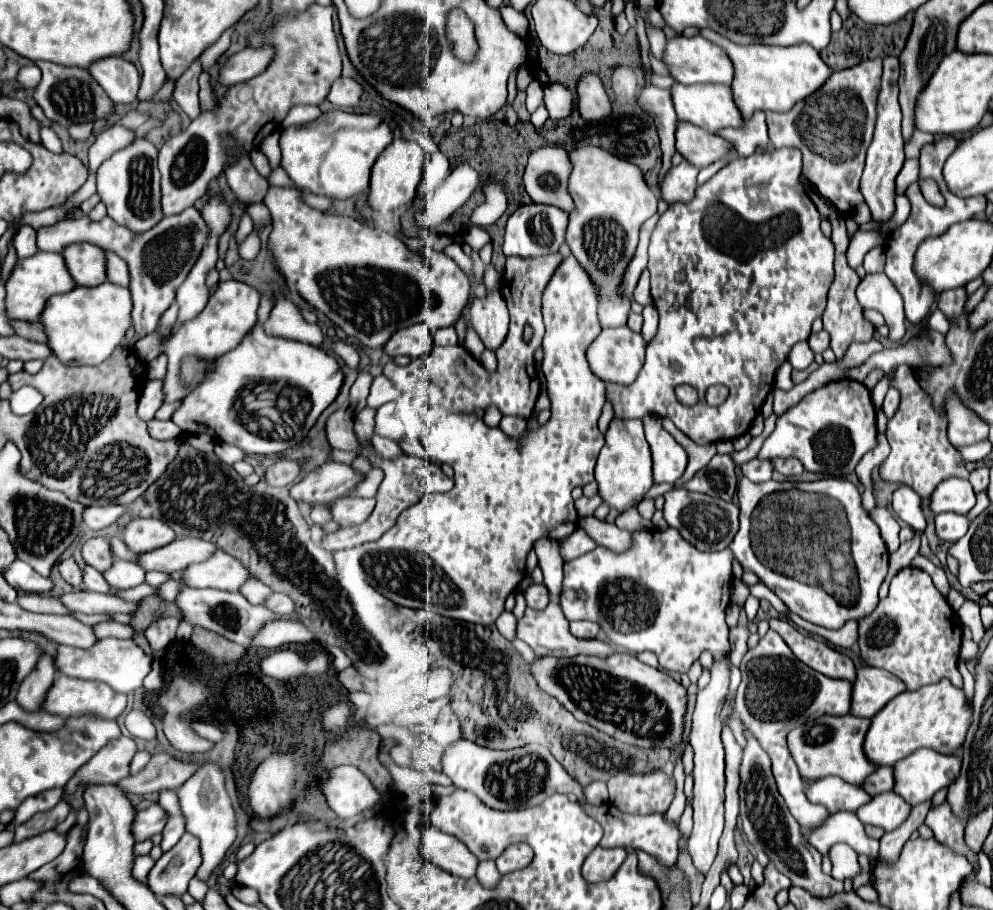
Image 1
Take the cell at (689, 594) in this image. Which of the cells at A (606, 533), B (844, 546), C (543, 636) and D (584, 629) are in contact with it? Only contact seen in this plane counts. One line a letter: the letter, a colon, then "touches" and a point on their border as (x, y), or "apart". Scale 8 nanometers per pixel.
A: touches (617, 551)
B: touches (731, 552)
C: touches (562, 611)
D: touches (590, 621)

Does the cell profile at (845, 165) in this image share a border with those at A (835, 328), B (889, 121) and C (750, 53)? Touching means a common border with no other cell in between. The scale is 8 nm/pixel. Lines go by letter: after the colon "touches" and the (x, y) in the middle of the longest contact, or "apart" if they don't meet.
A: touches (839, 213)
B: touches (873, 133)
C: touches (802, 99)

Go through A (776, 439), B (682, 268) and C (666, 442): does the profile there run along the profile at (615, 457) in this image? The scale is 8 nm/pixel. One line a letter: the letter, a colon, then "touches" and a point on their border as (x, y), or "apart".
A: apart
B: touches (627, 418)
C: touches (649, 450)

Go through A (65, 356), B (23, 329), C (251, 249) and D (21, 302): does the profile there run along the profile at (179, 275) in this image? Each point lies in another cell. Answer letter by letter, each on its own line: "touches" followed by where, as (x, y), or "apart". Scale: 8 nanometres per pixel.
A: touches (131, 306)
B: apart
C: apart
D: touches (49, 251)

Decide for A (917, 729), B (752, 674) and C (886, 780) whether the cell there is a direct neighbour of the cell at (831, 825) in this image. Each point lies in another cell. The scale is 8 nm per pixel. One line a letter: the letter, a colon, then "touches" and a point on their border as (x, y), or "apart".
A: apart
B: touches (820, 824)
C: apart

